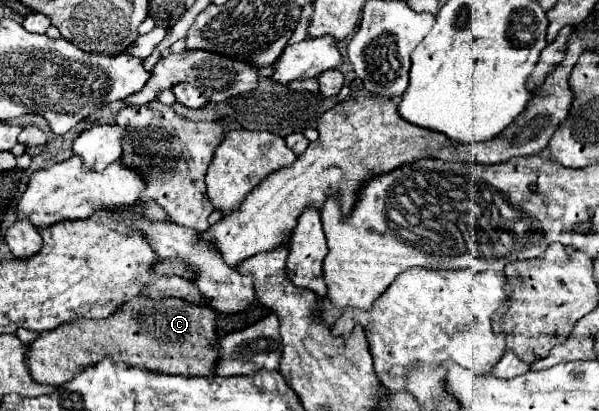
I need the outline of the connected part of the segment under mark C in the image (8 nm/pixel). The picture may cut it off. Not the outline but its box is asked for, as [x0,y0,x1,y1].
[27,296,219,386]

